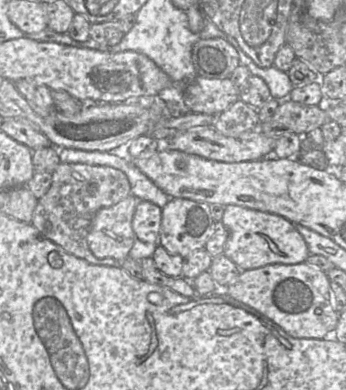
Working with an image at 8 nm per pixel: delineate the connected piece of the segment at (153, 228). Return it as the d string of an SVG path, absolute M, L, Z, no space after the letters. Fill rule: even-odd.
M138 201L132 220L136 238L144 243L158 244L161 220L162 208L149 201Z

